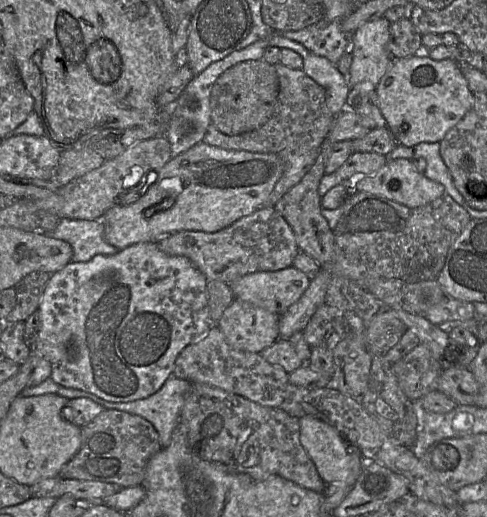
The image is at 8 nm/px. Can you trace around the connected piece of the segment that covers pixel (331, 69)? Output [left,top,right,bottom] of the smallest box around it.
[269,33,351,116]

